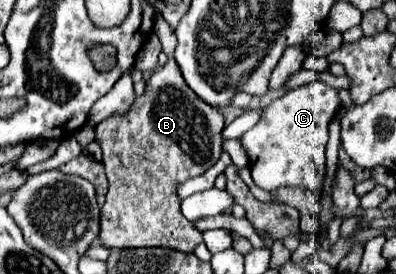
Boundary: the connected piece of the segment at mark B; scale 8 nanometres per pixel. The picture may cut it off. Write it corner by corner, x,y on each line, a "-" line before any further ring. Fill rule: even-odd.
163,17
155,21
154,30
160,43
162,43
162,51
168,55
166,65
156,67
156,69
152,71
150,79
146,81
146,91
144,91
144,95
140,95
140,97
136,99
136,105
132,105
132,109
130,109
124,117
112,117
112,121
102,121
100,125
96,125
96,141
98,141
100,147
102,147
102,155
104,155
102,163
106,165
106,175
108,175
108,181
110,181
110,189
108,189
108,193
106,193
106,203
104,203
104,207
102,207
100,237
98,237
98,239
100,239
102,245
106,245
106,247
110,247
110,249
124,249
124,247
168,247
168,249
176,249
176,251
182,251
182,253
194,253
196,245
202,241
202,233
198,233
198,231
194,229
194,225
182,215
182,211
180,211
180,199
176,197
174,187
178,185
178,181
186,181
186,179
190,179
190,177
196,177
196,175
204,173
210,165
216,163
216,159
220,157
220,143
222,143
220,131
222,131
222,127
224,127
224,119
222,119
222,113
220,113
218,109
208,109
208,103
200,101
200,99
196,97
196,93
192,93
192,89
188,89
188,85
184,85
184,77
182,77
182,73
180,73
180,67
177,65
176,61
174,61
174,57
172,57
172,53
174,53
174,49
176,49
177,39
174,31
171,30
169,24

